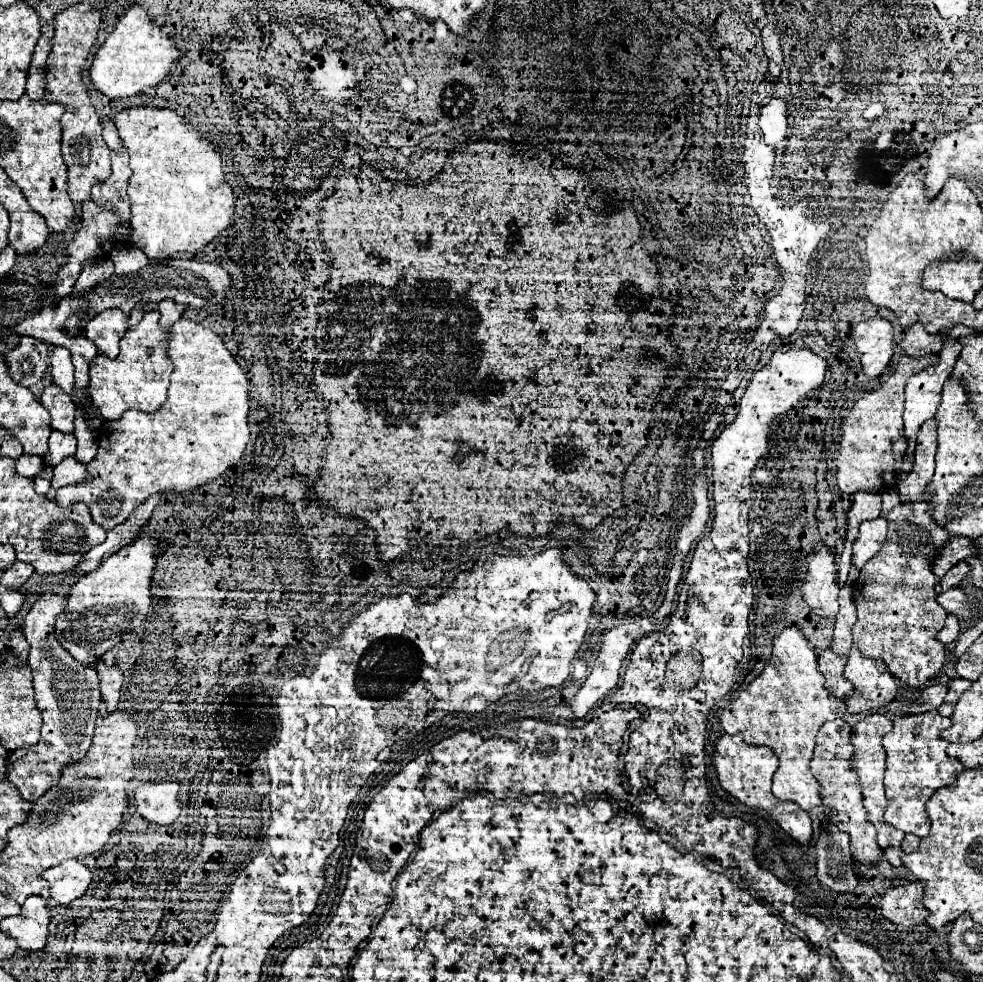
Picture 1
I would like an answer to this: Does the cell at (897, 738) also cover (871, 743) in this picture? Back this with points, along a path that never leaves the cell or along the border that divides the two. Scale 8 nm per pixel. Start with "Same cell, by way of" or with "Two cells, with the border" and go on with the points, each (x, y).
Two cells, with the border (893, 721), (893, 729), (886, 733), (882, 739), (882, 745), (887, 755), (883, 780), (887, 799), (887, 807), (883, 818), (886, 822)

